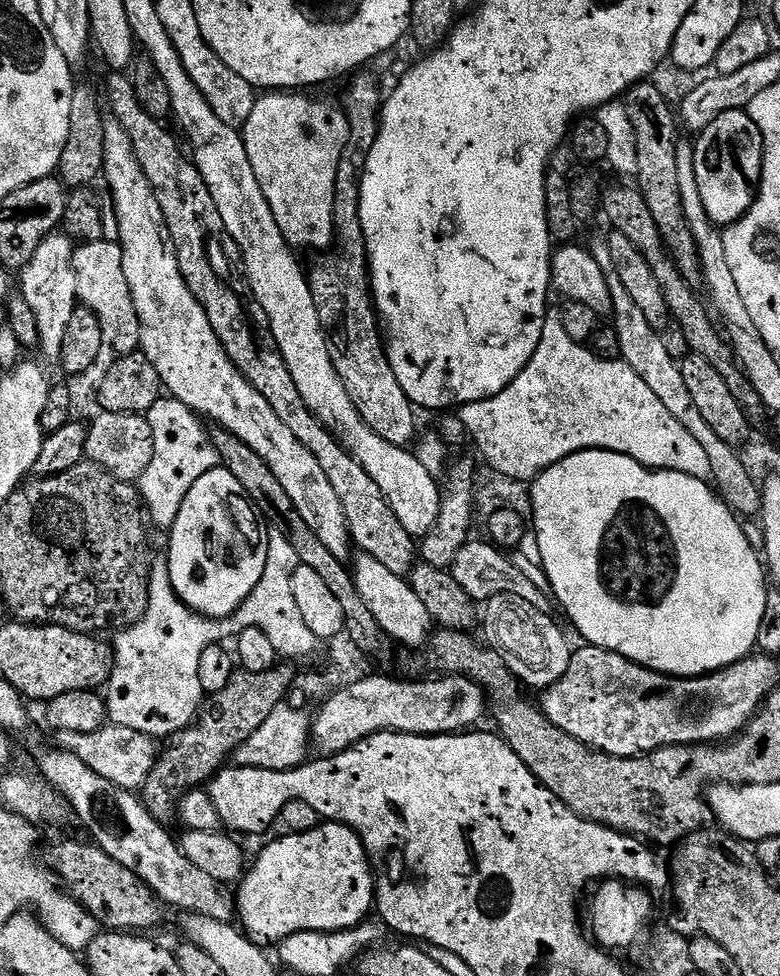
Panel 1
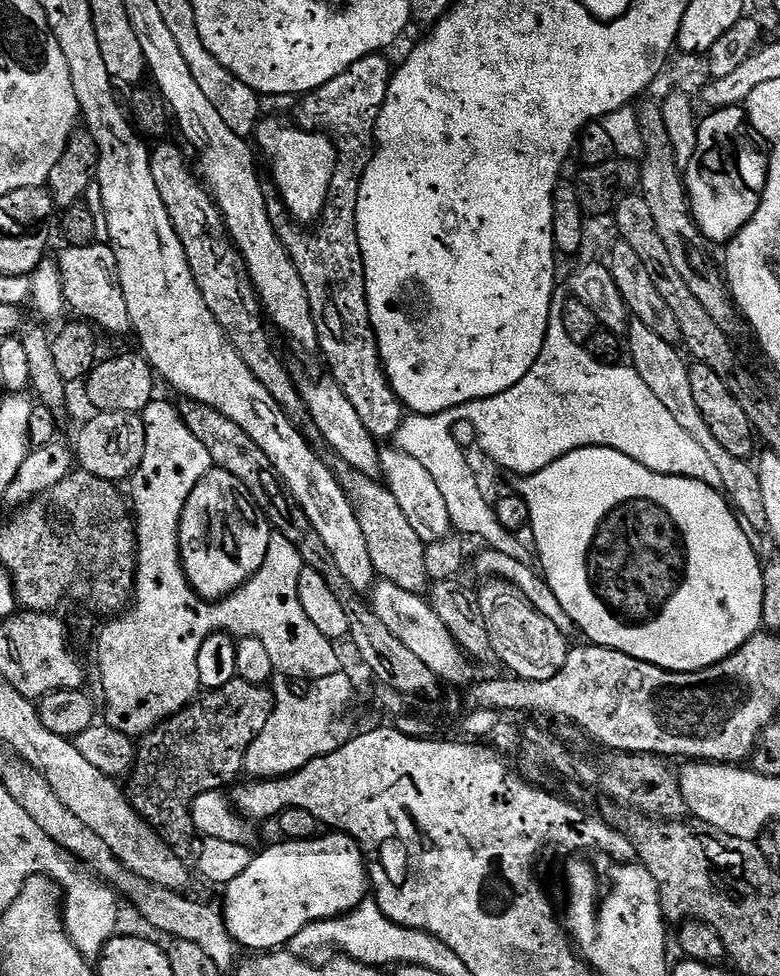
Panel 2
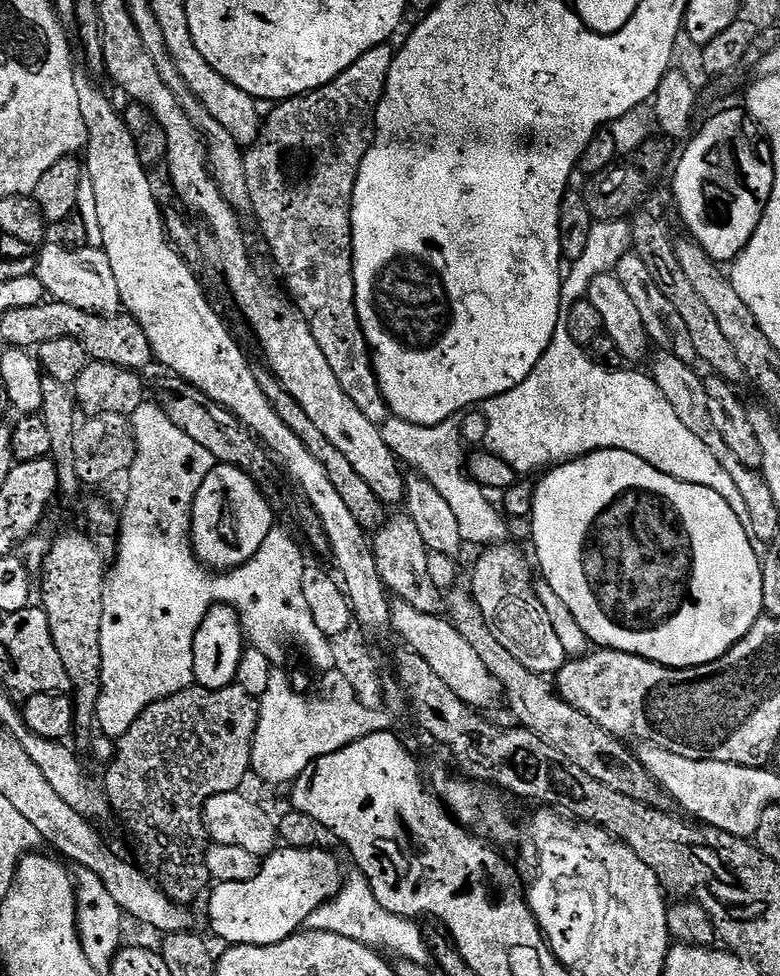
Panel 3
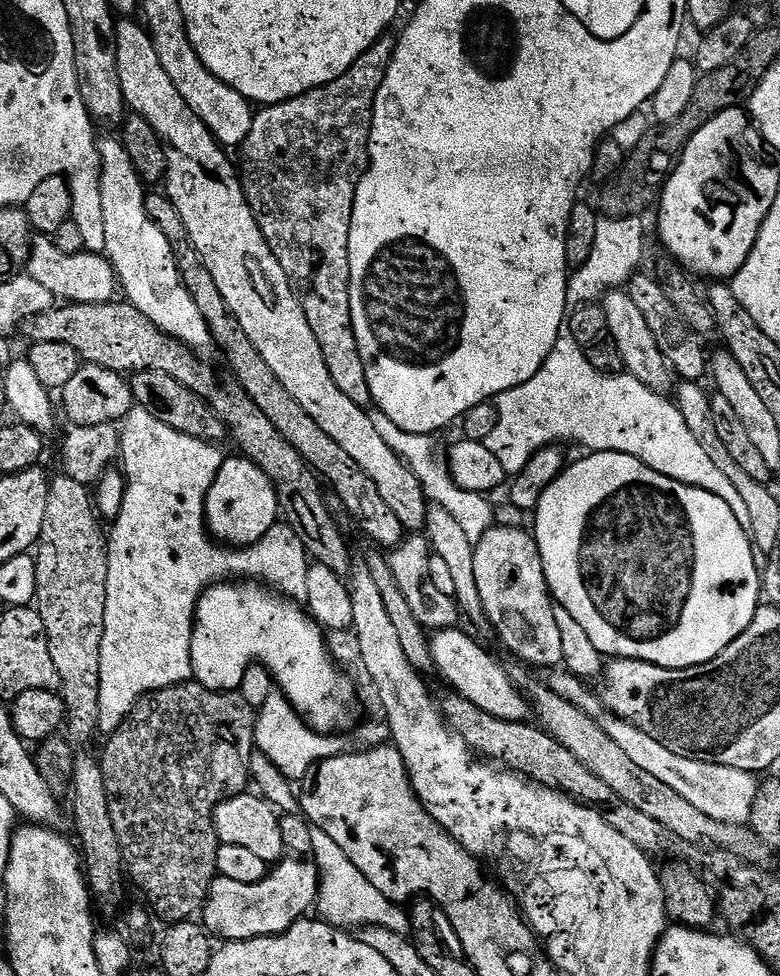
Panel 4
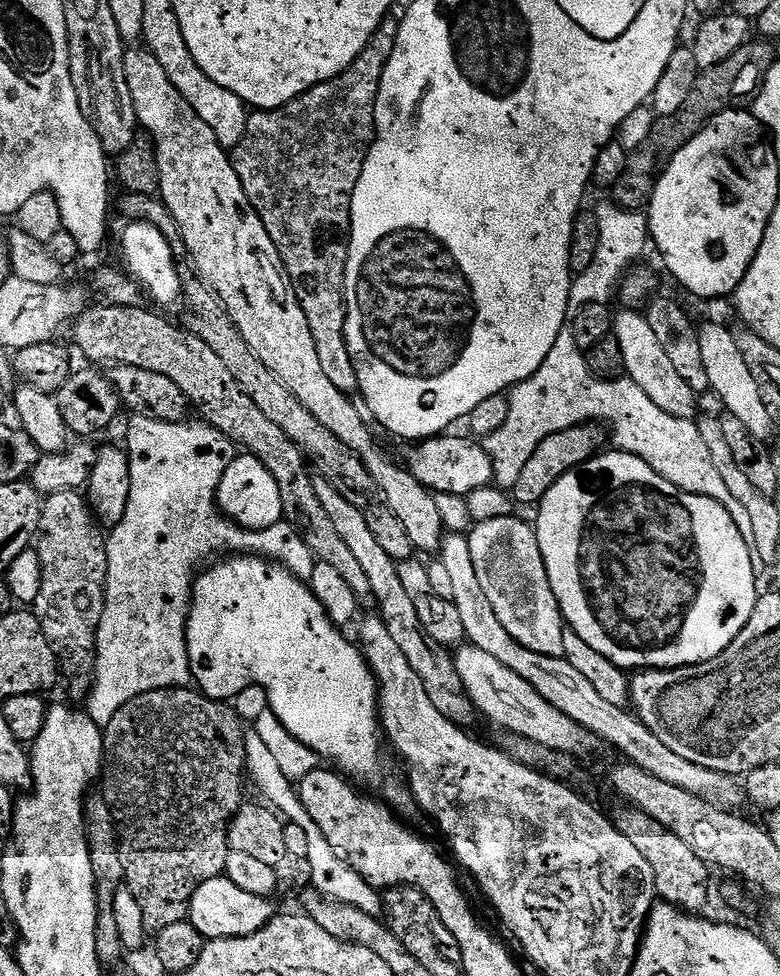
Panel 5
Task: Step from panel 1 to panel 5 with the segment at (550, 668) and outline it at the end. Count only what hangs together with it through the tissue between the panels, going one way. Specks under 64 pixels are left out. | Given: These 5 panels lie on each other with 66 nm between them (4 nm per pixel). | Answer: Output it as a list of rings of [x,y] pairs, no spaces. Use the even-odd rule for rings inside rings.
[[[516,514],[490,518],[477,523],[467,533],[474,571],[478,573],[478,582],[490,606],[494,606],[494,614],[498,614],[498,622],[506,626],[510,638],[526,646],[526,650],[534,650],[534,654],[563,656],[562,638],[566,625],[542,558],[541,537],[519,518]]]

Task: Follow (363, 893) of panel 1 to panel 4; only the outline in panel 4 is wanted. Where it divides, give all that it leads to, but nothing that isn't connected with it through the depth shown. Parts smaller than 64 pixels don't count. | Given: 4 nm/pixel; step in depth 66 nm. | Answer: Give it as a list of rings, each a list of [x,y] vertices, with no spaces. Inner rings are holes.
[[[285,858],[269,871],[262,882],[230,882],[230,878],[225,876],[213,880],[208,901],[202,909],[202,924],[213,937],[221,936],[219,939],[224,942],[277,936],[313,911],[319,893],[320,873],[316,864],[304,858]]]

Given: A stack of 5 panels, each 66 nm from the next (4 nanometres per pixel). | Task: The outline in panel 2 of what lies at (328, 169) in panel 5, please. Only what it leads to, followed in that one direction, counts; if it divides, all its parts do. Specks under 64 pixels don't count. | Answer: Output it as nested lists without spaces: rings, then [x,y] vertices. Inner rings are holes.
[[[377,54],[354,62],[354,66],[350,66],[345,72],[338,74],[338,78],[326,82],[326,86],[322,86],[318,90],[307,93],[297,103],[301,104],[296,108],[295,123],[301,129],[327,134],[332,143],[336,145],[338,153],[336,170],[332,173],[332,193],[324,204],[322,223],[315,229],[315,231],[317,230],[316,236],[312,230],[305,230],[293,223],[284,203],[279,198],[269,199],[268,202],[268,216],[302,278],[302,286],[306,286],[306,298],[310,298],[310,310],[314,318],[316,333],[320,339],[319,351],[324,352],[325,358],[328,359],[328,368],[332,371],[329,372],[331,379],[336,381],[337,386],[346,394],[346,398],[350,398],[350,406],[354,406],[354,410],[358,410],[358,418],[362,418],[362,422],[370,430],[370,434],[380,442],[388,442],[393,439],[404,422],[406,409],[388,384],[388,376],[384,373],[378,342],[370,322],[362,250],[356,237],[356,199],[360,193],[360,179],[364,177],[364,170],[368,167],[369,160],[372,159],[374,137],[377,130],[376,123],[380,117],[382,106],[386,102],[386,94],[392,81],[394,64],[391,64],[386,57],[387,55]]]

